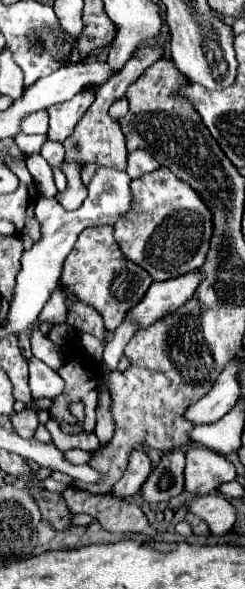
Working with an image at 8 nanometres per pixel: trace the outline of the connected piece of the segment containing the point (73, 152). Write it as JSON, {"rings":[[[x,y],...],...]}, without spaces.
{"rings":[[[145,46],[145,48],[139,48],[131,60],[123,66],[123,70],[119,70],[111,80],[107,80],[105,84],[101,84],[97,88],[97,98],[95,102],[89,106],[89,110],[85,112],[85,116],[77,122],[75,126],[75,132],[71,134],[71,138],[65,140],[65,160],[67,162],[83,162],[83,164],[89,164],[89,162],[97,162],[101,166],[111,166],[111,168],[119,168],[119,170],[125,170],[127,168],[127,148],[125,148],[125,136],[119,128],[119,122],[115,122],[111,116],[109,116],[109,106],[111,102],[119,100],[125,96],[127,88],[143,74],[145,68],[151,66],[151,62],[157,62],[161,60],[165,54],[163,46]]]}

